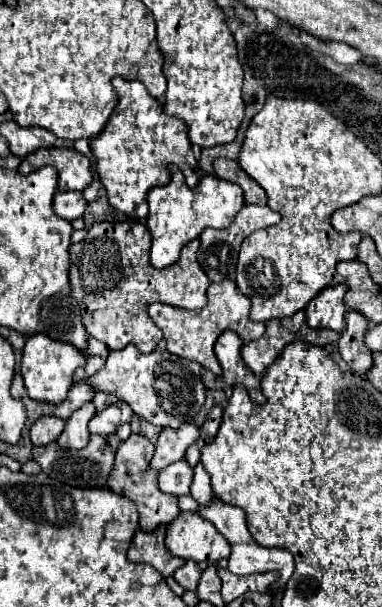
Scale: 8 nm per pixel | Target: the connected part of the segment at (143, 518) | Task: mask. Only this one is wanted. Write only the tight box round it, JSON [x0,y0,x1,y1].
[108,433,180,533]

